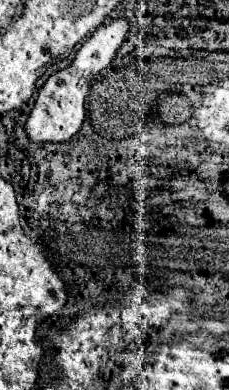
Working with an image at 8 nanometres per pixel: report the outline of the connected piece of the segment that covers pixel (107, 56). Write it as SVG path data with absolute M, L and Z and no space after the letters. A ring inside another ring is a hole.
M123 18L111 20L109 24L101 26L85 44L81 44L73 62L67 68L57 70L55 74L47 78L25 122L25 132L29 142L65 142L79 132L85 120L85 96L87 96L89 84L103 68L111 64L111 58L115 56L121 42L125 40L127 30L129 30L129 24Z

